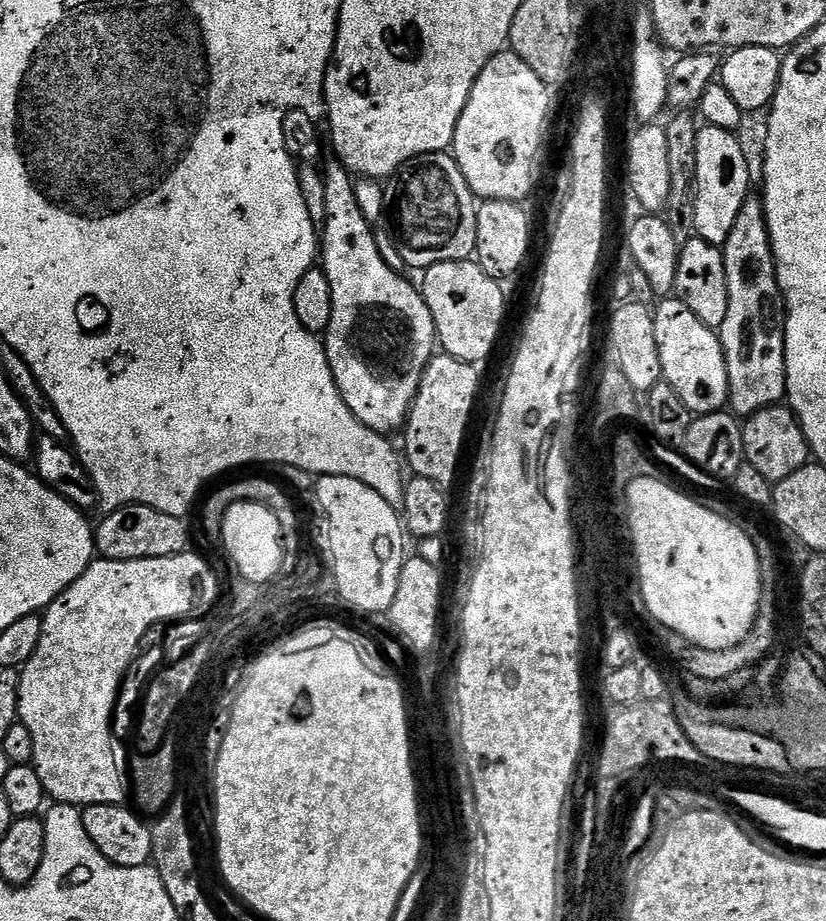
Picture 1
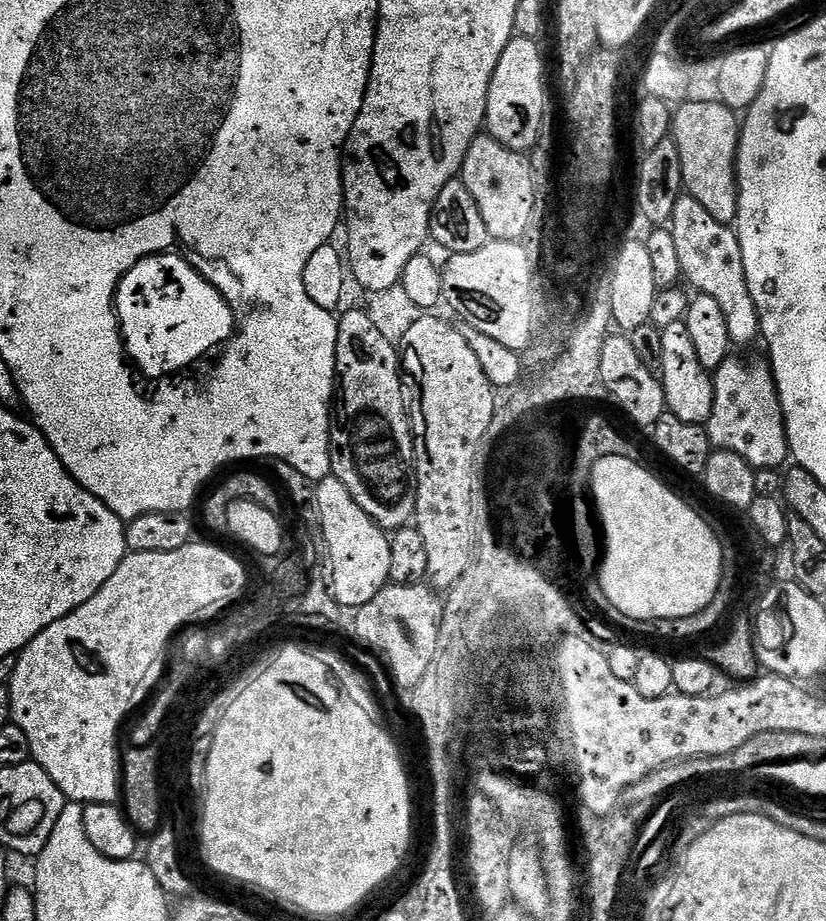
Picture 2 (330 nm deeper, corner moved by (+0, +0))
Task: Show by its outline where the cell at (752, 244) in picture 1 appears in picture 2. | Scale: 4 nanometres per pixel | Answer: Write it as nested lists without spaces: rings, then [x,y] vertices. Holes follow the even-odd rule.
[[[729,355],[728,359],[722,362],[722,366],[715,369],[714,387],[716,393],[714,394],[712,417],[709,418],[706,425],[708,440],[712,443],[713,449],[733,452],[746,458],[746,462],[753,470],[783,469],[789,463],[790,449],[788,432],[784,429],[784,411],[780,405],[776,380],[772,376],[771,363],[764,358],[759,360],[756,356]]]

